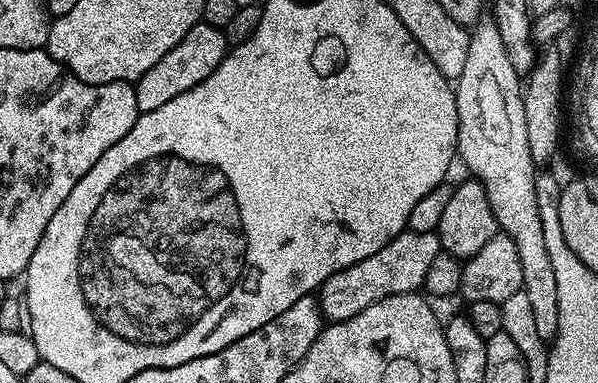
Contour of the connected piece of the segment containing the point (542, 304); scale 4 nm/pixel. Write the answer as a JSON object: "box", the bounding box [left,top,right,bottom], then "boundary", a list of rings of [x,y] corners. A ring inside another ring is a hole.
{"box":[453,18,557,341],"boundary":[[[494,18],[480,19],[470,36],[465,73],[461,73],[453,87],[459,122],[457,155],[471,170],[468,172],[482,183],[502,234],[509,236],[516,246],[521,261],[522,291],[533,308],[537,333],[541,333],[544,341],[550,341],[557,333],[557,277],[541,229],[535,192],[537,165],[529,153],[529,137],[525,134],[521,76],[509,62],[505,41],[501,41],[501,33],[497,33]]]}

